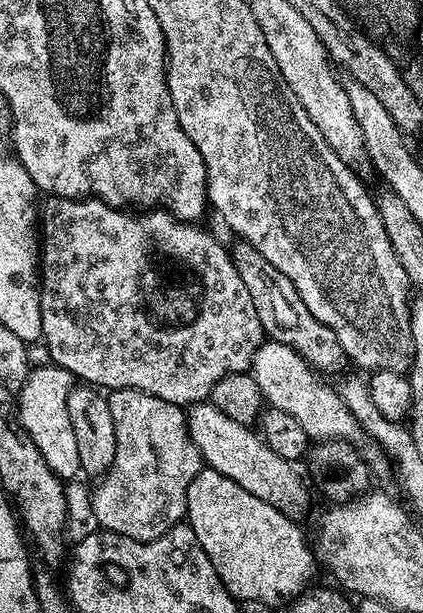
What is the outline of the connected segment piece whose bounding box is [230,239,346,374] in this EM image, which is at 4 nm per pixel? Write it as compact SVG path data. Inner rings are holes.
M237 239L235 243L230 248L232 264L238 270L238 278L246 282L246 290L250 290L250 302L254 302L254 310L258 310L265 337L290 346L321 374L343 373L346 357L342 342L338 342L338 334L334 334L334 330L330 330L326 322L318 322L318 318L314 318L314 314L306 310L306 302L302 302L298 290L294 290L294 282L286 278L286 274L282 274L278 266L274 266L267 258L262 258L262 254L258 254L258 250L254 250L254 246L250 246L245 240Z

